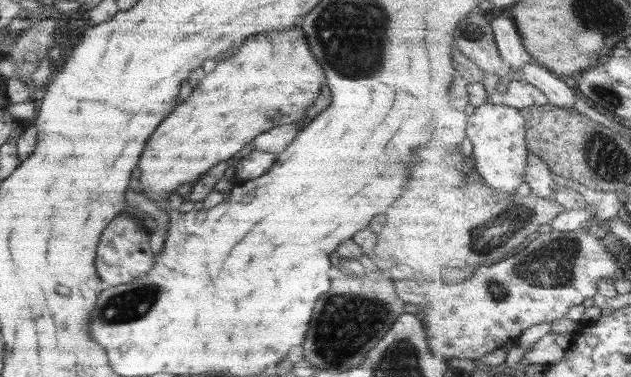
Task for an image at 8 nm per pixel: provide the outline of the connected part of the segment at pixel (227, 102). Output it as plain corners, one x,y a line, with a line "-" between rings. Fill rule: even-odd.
297,25
285,30
254,34
243,40
236,48
235,54
217,62
215,70
199,80
191,96
185,102
181,102
181,106
177,106
159,124
151,134
151,138
147,140
147,146
137,162
137,168
141,170
139,186
145,192
145,196
153,200
160,210
163,208
170,210
173,207
173,202
165,200
175,200
175,195
167,196
167,192
175,192
179,184
192,185
212,166
218,162
225,162
235,152
241,150
257,134
274,126
291,124
297,122
299,118
304,118
305,110
315,101
322,86
325,85
323,68
311,56
304,32
297,28

